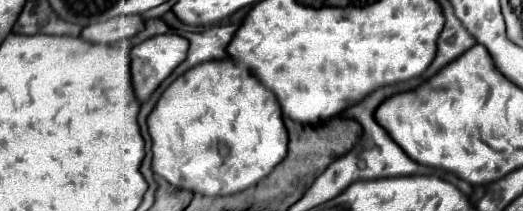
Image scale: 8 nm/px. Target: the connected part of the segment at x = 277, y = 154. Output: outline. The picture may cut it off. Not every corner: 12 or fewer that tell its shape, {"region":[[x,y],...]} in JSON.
{"region":[[234,59],[174,79],[152,169],[232,195],[284,157],[276,95]]}

